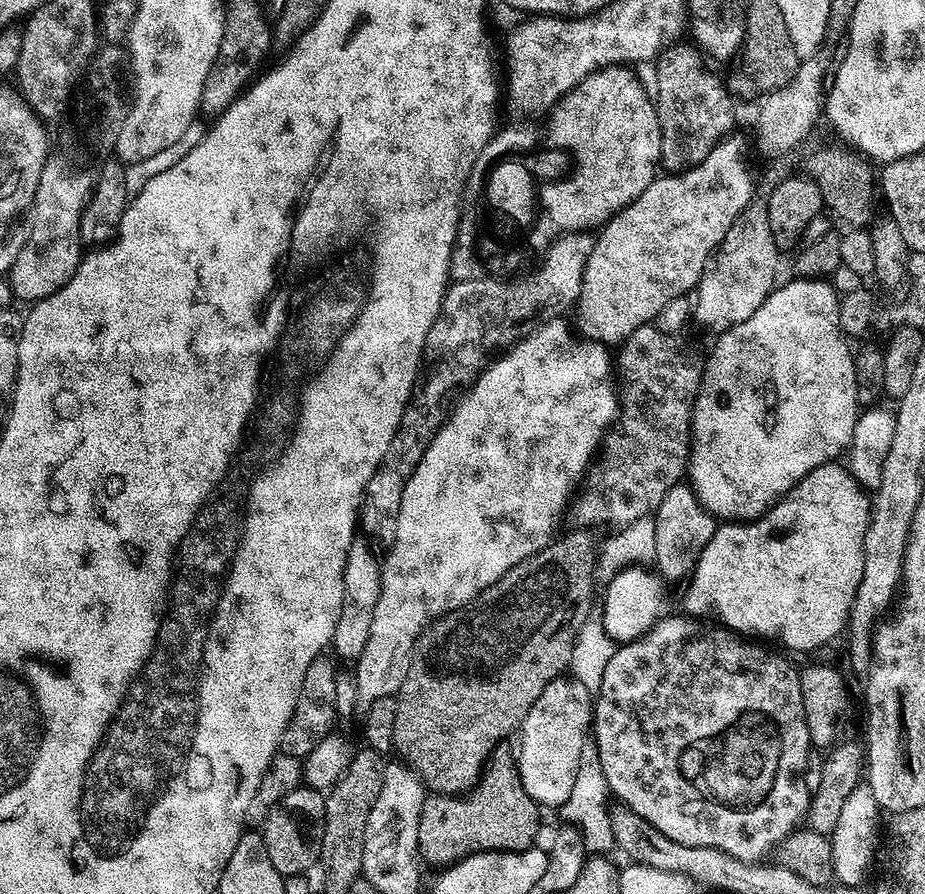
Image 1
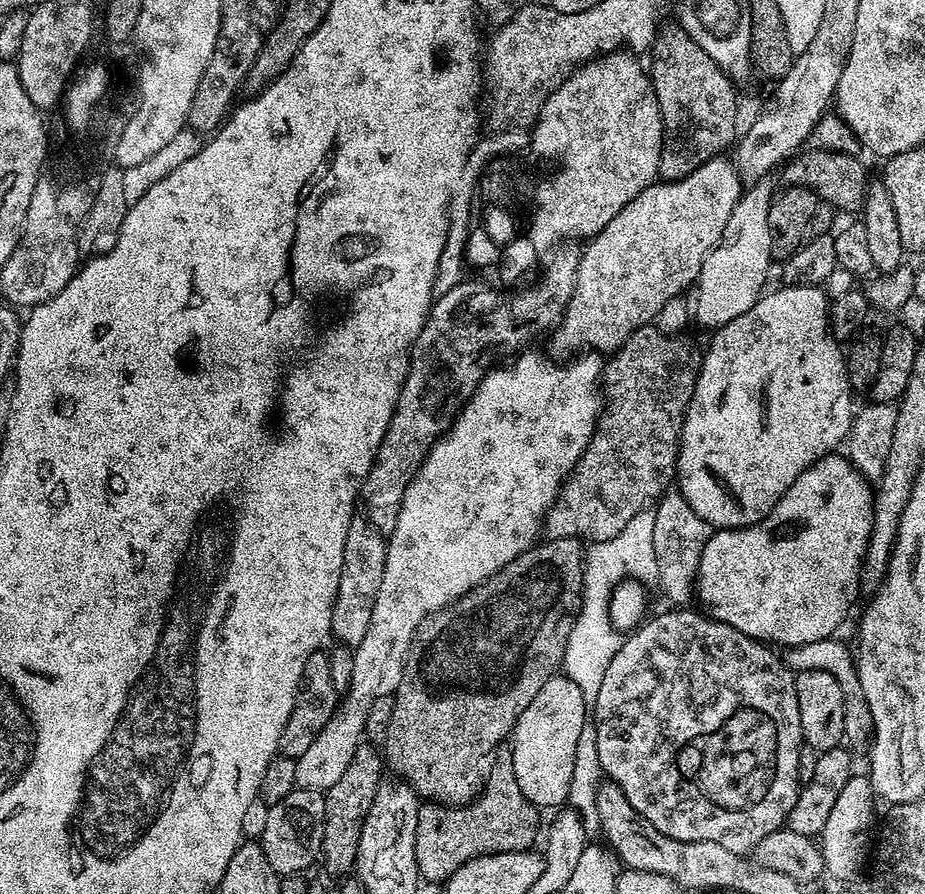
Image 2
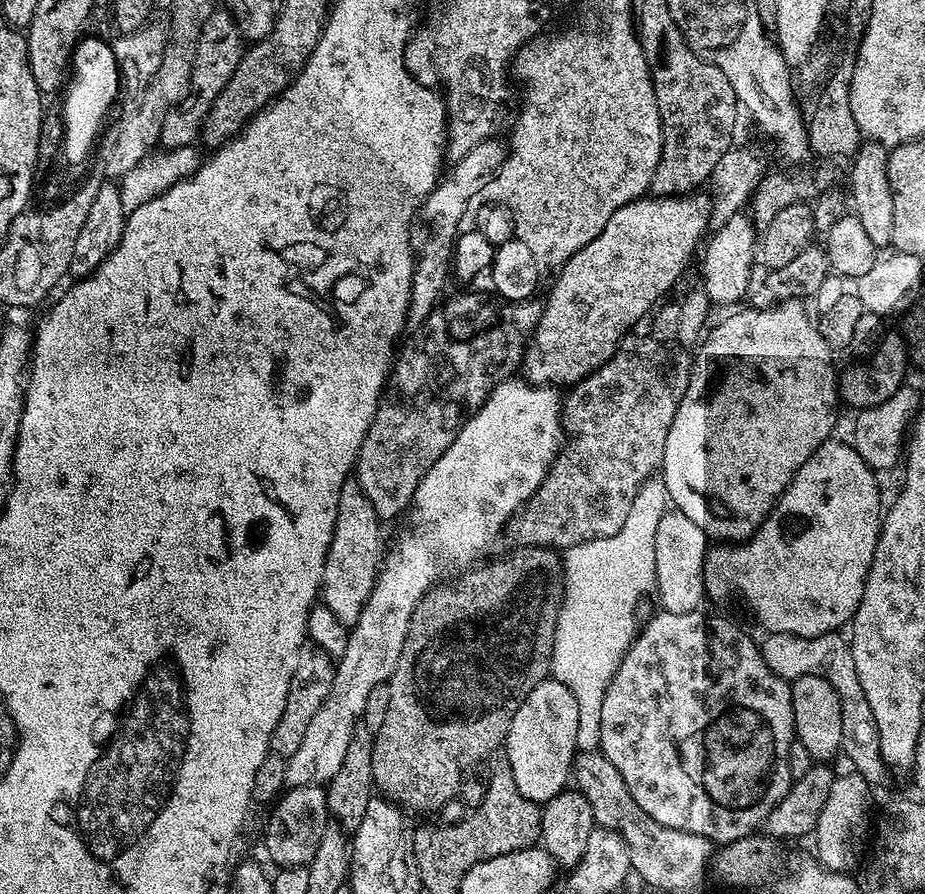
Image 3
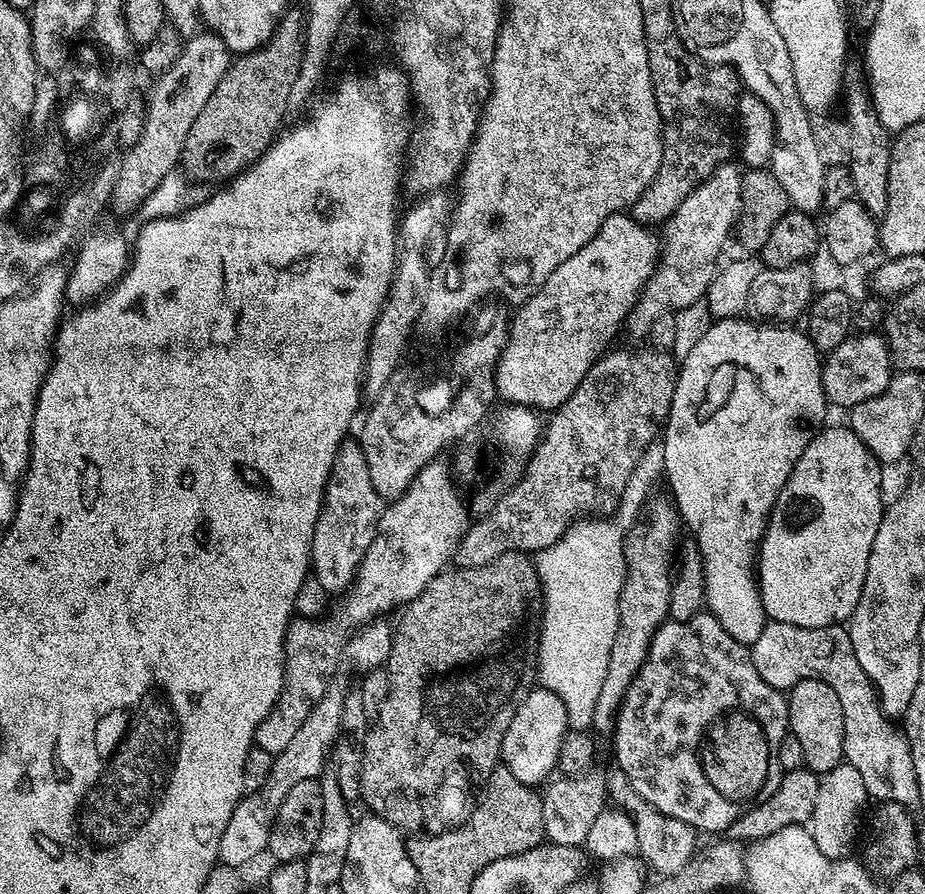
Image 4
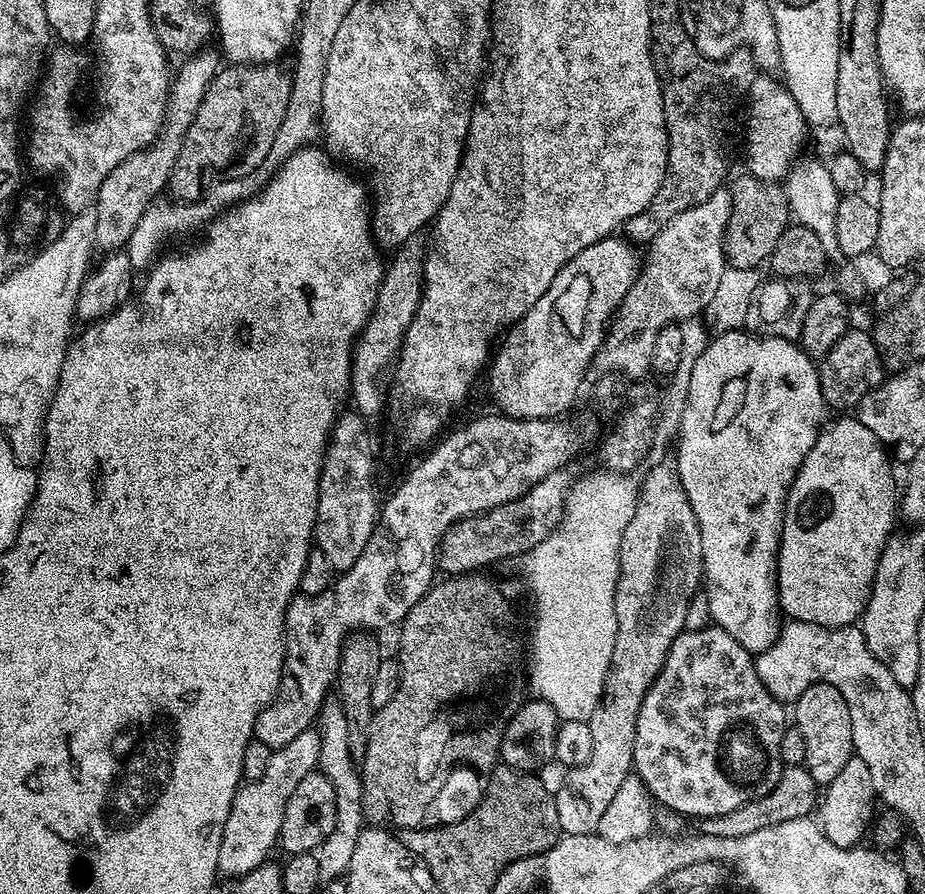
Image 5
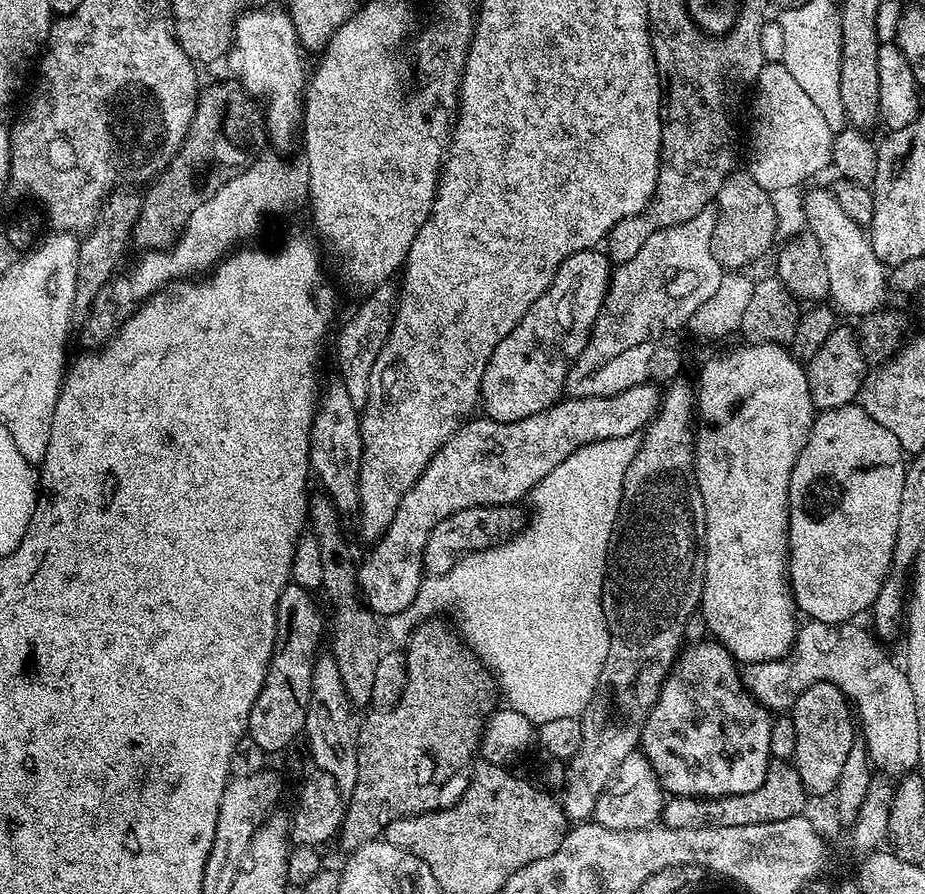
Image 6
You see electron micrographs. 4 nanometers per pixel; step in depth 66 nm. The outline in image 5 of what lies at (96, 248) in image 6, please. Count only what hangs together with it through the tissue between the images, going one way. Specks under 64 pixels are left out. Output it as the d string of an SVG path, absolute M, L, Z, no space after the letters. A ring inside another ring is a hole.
M201 50L189 55L180 69L175 69L168 90L168 109L164 115L164 127L160 129L153 144L128 156L102 182L94 205L98 214L98 226L95 227L96 248L101 253L121 251L128 239L139 226L140 219L153 207L156 195L169 187L174 162L182 150L182 142L186 130L190 130L190 122L194 122L194 114L198 114L198 106L202 106L203 95L210 86L212 77L222 68L221 57L209 50Z

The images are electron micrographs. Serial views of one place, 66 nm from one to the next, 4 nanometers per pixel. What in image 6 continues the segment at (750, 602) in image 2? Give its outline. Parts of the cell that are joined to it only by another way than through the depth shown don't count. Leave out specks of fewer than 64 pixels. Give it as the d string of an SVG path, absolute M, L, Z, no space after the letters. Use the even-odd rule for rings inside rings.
M859 403L843 404L841 408L829 408L821 411L812 421L812 429L808 435L806 446L800 452L798 462L790 478L790 494L788 495L788 579L792 585L792 595L796 607L804 612L809 621L818 623L840 624L855 621L859 612L867 613L876 600L878 590L884 584L884 579L890 574L892 567L892 551L896 545L898 534L898 510L902 507L902 486L904 485L904 470L906 453L900 449L898 438L886 426L878 426L874 420L860 407Z

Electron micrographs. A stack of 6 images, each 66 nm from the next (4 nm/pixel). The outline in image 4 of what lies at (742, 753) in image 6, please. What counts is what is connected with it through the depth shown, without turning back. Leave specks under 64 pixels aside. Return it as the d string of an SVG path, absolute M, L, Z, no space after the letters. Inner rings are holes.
M699 614L690 620L672 618L656 632L644 664L624 695L614 721L615 736L615 765L619 771L624 772L628 783L642 799L662 814L688 822L700 834L724 834L736 819L750 809L758 807L760 803L766 802L778 790L780 781L785 776L786 771L779 752L786 748L784 739L789 739L790 736L788 698L783 691L770 686L770 683L762 678L755 669L749 645L738 642L738 638L731 636L715 616ZM736 712L746 712L740 718L746 718L746 722L756 724L766 746L764 766L754 764L750 770L748 758L742 758L744 762L734 762L734 758L730 758L730 746L734 744L722 746L728 752L724 752L722 758L718 756L714 734L720 724L738 718Z

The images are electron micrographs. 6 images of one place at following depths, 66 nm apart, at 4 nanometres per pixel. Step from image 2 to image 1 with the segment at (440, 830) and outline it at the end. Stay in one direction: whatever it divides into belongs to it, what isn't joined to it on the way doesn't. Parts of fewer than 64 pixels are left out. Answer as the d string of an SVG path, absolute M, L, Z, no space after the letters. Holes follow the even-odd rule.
M505 742L493 750L480 779L467 792L432 794L425 799L418 818L418 846L427 863L447 866L475 852L525 852L537 843L542 812L523 789L510 745Z

